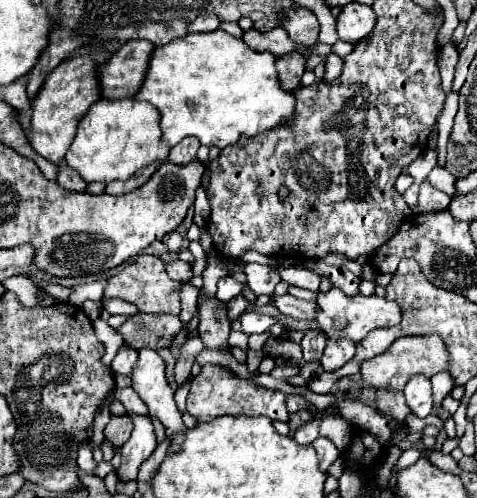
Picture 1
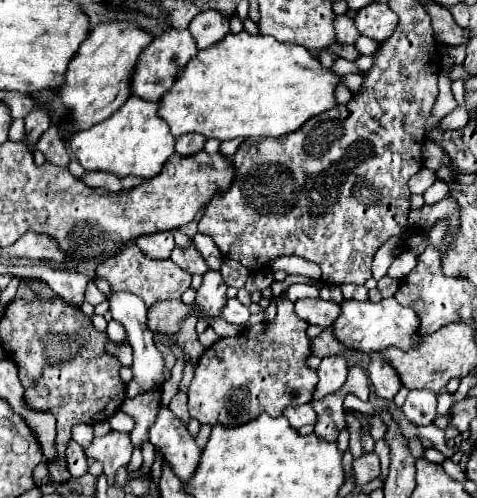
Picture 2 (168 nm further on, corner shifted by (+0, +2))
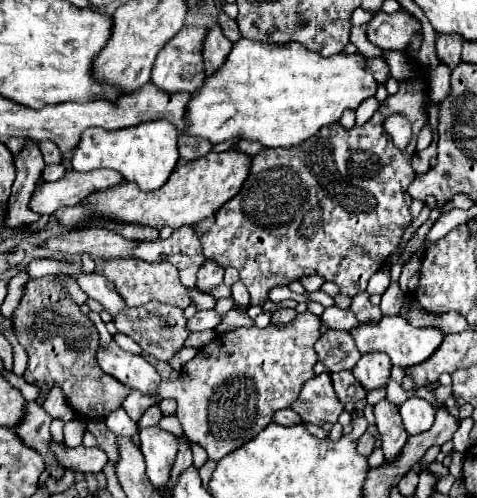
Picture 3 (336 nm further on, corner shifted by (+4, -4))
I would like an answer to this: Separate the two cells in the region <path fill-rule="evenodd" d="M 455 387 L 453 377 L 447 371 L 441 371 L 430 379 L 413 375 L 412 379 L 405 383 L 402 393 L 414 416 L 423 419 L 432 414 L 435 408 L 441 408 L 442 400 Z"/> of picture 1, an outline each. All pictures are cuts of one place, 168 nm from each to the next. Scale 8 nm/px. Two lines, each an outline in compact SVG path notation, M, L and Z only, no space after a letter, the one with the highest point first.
M441 371L430 378L432 382L432 393L435 408L441 408L442 400L445 399L452 390L456 387L454 385L453 377L447 371Z
M413 375L412 379L405 383L402 393L404 393L407 406L414 416L423 419L434 412L432 382L429 378L422 375Z

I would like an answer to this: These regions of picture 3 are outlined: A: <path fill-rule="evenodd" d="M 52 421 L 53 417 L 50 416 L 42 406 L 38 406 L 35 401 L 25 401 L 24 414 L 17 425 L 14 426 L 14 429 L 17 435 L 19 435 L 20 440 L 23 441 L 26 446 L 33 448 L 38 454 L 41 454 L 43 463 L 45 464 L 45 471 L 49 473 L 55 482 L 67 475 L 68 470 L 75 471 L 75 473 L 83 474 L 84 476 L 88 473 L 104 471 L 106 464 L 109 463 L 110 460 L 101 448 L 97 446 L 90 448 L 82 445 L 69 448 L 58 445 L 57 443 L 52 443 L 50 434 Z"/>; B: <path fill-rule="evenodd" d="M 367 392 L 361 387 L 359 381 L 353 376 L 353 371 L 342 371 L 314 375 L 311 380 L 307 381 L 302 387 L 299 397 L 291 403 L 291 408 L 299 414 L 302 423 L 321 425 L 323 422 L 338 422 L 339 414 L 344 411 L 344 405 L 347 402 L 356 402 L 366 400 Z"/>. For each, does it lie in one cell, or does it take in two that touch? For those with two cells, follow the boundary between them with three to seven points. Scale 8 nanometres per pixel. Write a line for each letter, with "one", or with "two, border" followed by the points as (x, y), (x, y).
A: two, border (51, 442), (50, 447), (58, 462), (67, 471)
B: two, border (332, 373), (330, 378), (333, 389), (338, 401), (343, 405)

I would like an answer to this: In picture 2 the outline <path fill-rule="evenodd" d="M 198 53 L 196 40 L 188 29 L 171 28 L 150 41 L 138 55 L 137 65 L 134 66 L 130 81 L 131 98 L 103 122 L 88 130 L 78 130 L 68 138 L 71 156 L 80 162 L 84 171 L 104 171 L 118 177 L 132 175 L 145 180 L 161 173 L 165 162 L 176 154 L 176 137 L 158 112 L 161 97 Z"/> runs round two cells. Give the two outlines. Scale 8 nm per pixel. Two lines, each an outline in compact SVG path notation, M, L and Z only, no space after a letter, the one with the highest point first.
M168 29L155 37L150 44L138 55L137 65L131 75L130 89L132 95L151 102L160 102L162 95L170 90L177 76L191 59L199 53L196 40L188 29Z
M132 95L103 122L70 135L67 145L72 158L80 162L84 171L104 171L118 177L132 175L145 180L156 177L165 162L176 154L176 137L158 110L160 102L146 101Z

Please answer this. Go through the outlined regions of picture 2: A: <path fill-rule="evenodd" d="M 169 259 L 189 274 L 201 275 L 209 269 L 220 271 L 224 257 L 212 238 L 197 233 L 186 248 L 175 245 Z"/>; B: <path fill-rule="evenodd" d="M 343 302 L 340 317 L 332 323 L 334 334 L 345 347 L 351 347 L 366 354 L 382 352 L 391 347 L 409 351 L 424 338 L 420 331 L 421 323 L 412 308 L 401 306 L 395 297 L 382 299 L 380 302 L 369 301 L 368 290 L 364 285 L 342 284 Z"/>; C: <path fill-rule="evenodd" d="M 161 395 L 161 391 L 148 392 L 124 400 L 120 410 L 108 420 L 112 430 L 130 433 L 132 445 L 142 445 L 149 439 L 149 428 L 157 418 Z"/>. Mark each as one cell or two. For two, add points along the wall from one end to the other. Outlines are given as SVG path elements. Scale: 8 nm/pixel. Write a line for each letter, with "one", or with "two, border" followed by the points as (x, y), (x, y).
A: two, border (193, 240), (196, 249), (209, 268)
B: two, border (343, 299), (356, 299), (368, 300)
C: two, border (120, 410), (127, 413), (134, 421), (130, 433)

